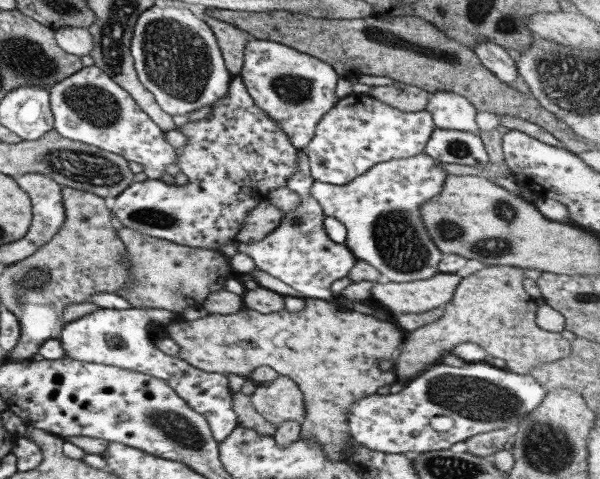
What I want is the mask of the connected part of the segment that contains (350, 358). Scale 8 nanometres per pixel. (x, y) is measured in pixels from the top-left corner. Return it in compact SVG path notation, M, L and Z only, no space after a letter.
M303 298L304 307L292 312L286 309L274 313L258 313L250 309L239 309L230 315L208 314L191 322L176 319L161 325L159 332L178 345L178 358L196 369L222 375L247 375L257 367L266 366L276 373L289 377L300 389L304 397L304 419L300 426L300 438L312 436L318 448L328 456L328 460L346 461L346 449L350 448L350 433L346 425L346 414L350 404L376 393L378 387L395 382L392 370L380 371L377 360L393 359L402 347L403 335L394 321L379 320L378 317L345 311L324 299Z

